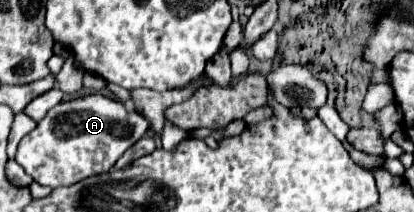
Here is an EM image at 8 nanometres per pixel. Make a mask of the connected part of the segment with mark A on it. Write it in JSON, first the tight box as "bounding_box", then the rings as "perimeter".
{"bounding_box":[16,95,148,187],"perimeter":[[[86,95],[72,101],[62,101],[38,121],[36,129],[22,137],[16,161],[40,185],[60,187],[78,183],[90,175],[106,173],[134,141],[144,137],[148,121],[128,109],[124,103],[106,95]]]}

